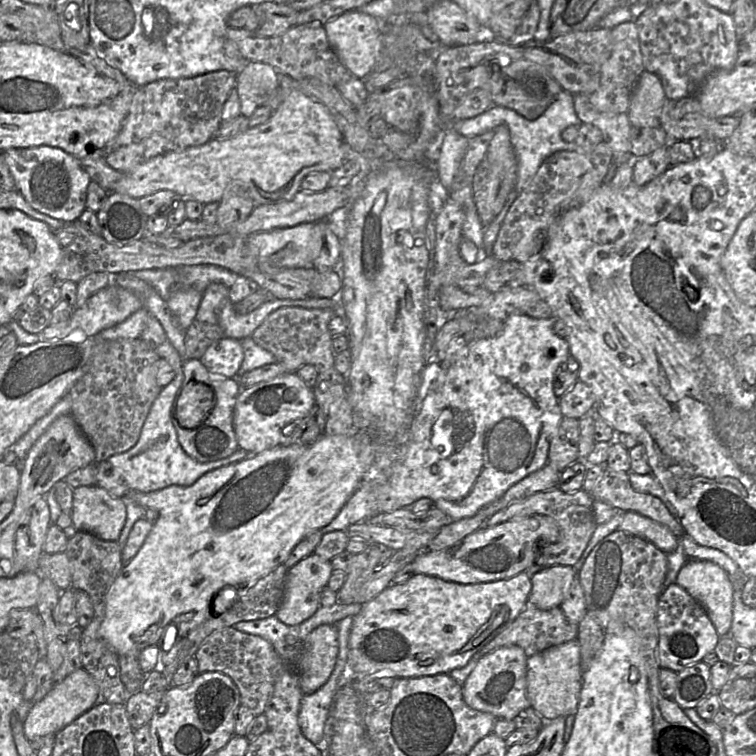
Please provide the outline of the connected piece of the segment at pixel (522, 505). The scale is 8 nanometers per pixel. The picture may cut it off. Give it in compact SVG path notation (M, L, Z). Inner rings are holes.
M556 487L552 490L535 493L522 501L509 504L487 519L483 527L492 527L531 515L552 517L559 526L559 540L547 547L539 548L539 556L525 571L529 576L533 576L539 571L554 565L574 566L577 563L597 527L592 510L593 502L594 497L584 489L574 493L565 493L559 487Z

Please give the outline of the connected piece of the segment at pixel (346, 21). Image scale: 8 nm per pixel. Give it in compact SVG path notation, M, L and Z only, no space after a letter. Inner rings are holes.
M350 10L323 25L328 42L339 61L359 79L366 78L374 69L383 51L381 21L358 10Z

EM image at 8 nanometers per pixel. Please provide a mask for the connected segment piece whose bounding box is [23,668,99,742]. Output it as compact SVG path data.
M78 669L55 683L52 689L37 703L33 704L23 722L26 738L31 742L37 738L56 735L64 727L97 704L99 687L93 677L84 669Z

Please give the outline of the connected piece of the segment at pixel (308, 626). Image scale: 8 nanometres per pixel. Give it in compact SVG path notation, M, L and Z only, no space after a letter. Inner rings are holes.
M334 604L331 607L320 607L310 618L299 625L300 642L317 627L321 625L336 625L342 619L348 616L356 616L363 608L362 604Z

